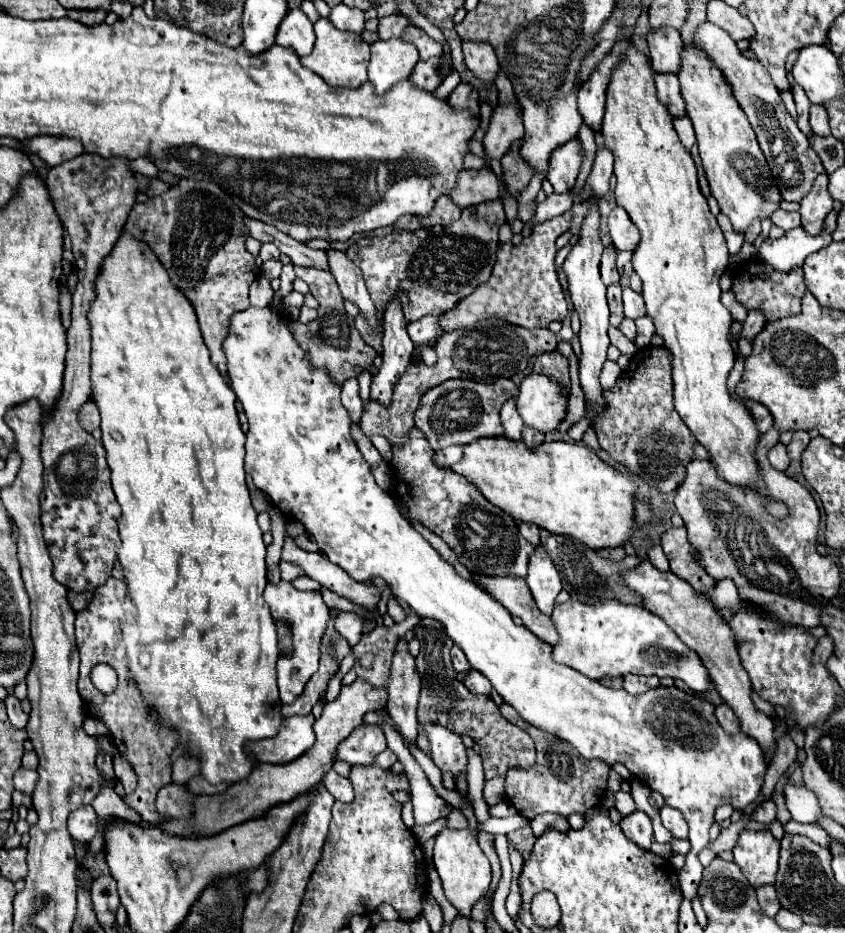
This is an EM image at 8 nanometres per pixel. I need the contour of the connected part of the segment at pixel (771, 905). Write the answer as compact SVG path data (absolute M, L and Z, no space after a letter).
M759 886L757 888L757 896L759 896L761 910L767 916L775 916L781 910L781 902L779 902L779 896L777 896L775 886Z

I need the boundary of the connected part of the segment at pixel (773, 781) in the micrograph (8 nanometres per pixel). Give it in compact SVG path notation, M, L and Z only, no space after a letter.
M783 734L777 740L777 752L768 766L761 789L763 801L772 797L775 786L787 768L795 761L798 748L792 739Z

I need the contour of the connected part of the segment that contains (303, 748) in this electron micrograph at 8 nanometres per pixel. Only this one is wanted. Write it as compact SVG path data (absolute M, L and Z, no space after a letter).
M313 714L283 718L281 730L275 738L249 744L247 750L253 756L257 756L259 762L271 762L271 764L293 762L301 754L305 754L311 748L311 744L315 744L313 720L315 720Z

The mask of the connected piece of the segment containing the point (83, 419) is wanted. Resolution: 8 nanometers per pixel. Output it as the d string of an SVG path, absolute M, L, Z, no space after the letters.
M88 400L81 407L78 420L81 426L89 433L99 428L100 425L100 413L98 407L92 400Z

